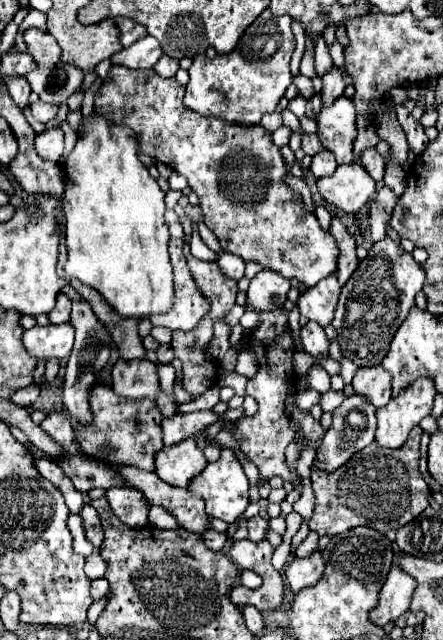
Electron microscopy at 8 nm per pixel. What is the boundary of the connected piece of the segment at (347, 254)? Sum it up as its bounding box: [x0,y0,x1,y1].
[330,217,358,287]

